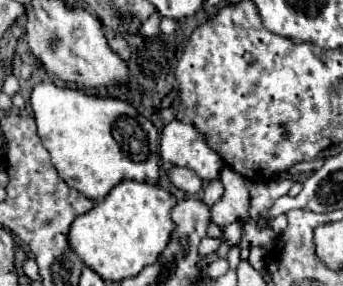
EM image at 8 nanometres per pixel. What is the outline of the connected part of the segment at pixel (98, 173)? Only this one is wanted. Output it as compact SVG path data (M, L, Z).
M37 83L31 93L31 107L37 133L49 151L59 177L71 183L87 181L93 187L75 187L93 201L101 201L117 183L125 179L159 181L159 133L133 105L115 97L89 95L65 85Z

